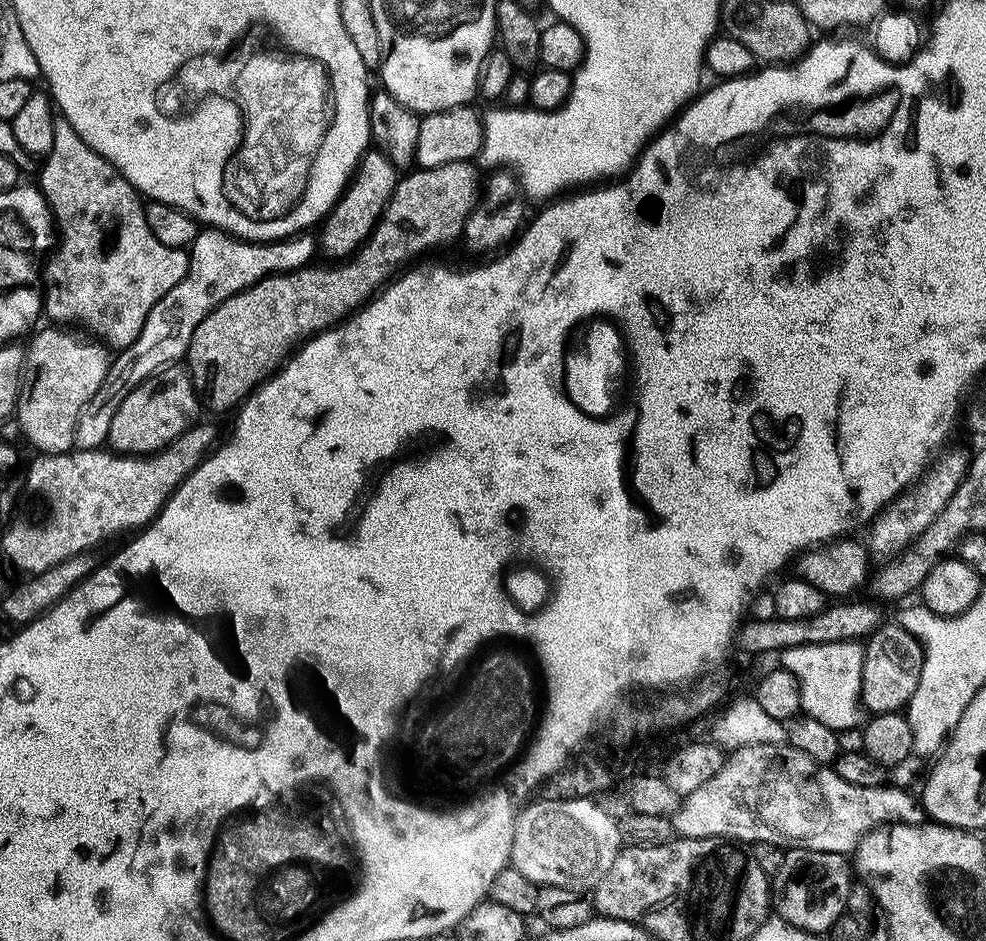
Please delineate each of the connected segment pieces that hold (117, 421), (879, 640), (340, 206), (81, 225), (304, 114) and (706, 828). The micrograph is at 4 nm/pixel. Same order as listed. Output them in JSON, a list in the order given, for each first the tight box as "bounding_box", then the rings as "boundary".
[{"bounding_box":[107,366,202,457],"boundary":[[[169,366],[139,384],[118,406],[112,419],[107,447],[122,456],[147,457],[168,448],[197,423],[202,401],[196,395],[187,367]]]},{"bounding_box":[861,622,924,714],"boundary":[[[888,622],[871,635],[864,652],[865,664],[861,688],[863,707],[872,714],[881,712],[903,713],[914,698],[914,690],[918,690],[918,682],[920,681],[922,666],[924,665],[924,646],[919,644],[909,632],[902,630],[899,623],[892,622],[891,624],[891,622]]]},{"bounding_box":[318,150,402,262],"boundary":[[[369,150],[364,153],[360,167],[352,178],[342,199],[336,203],[336,209],[323,221],[318,232],[318,248],[332,262],[343,262],[350,256],[355,256],[363,248],[366,241],[372,237],[377,222],[384,216],[384,210],[394,190],[400,185],[402,176],[390,158],[379,150]]]},{"bounding_box":[38,118,189,350],"boundary":[[[56,118],[53,130],[54,146],[43,161],[44,169],[38,181],[58,233],[58,247],[47,257],[48,269],[45,267],[42,272],[46,285],[44,312],[53,320],[53,325],[68,326],[71,320],[77,320],[93,332],[91,335],[100,344],[123,350],[138,338],[150,310],[184,280],[189,253],[182,248],[162,246],[162,242],[154,238],[146,222],[146,204],[140,193],[110,161],[78,138],[78,130],[74,130],[68,120]]]},{"bounding_box":[210,33,336,222],"boundary":[[[269,33],[267,39],[274,46],[278,45],[282,47],[280,52],[271,52],[270,49],[266,48],[258,53],[243,46],[241,38],[233,38],[232,44],[228,44],[228,60],[224,60],[224,52],[220,52],[220,64],[222,62],[228,62],[228,80],[226,82],[226,90],[210,90],[210,92],[218,92],[220,94],[219,99],[223,103],[232,104],[233,107],[238,109],[237,117],[243,118],[244,120],[244,143],[240,145],[240,149],[236,151],[236,156],[230,163],[226,166],[224,171],[224,193],[228,201],[233,204],[242,214],[246,214],[246,218],[251,220],[261,220],[262,222],[270,222],[271,220],[282,220],[288,213],[292,212],[296,208],[298,202],[300,201],[300,196],[304,193],[306,182],[308,181],[308,175],[310,170],[314,166],[314,150],[308,150],[310,152],[310,158],[306,154],[306,142],[312,142],[312,138],[316,134],[324,134],[326,138],[326,124],[328,124],[328,108],[330,108],[330,96],[336,96],[336,80],[332,80],[332,68],[328,68],[328,64],[324,64],[324,60],[319,60],[316,58],[314,60],[308,57],[302,57],[300,54],[300,49],[291,48],[288,46],[288,42],[284,41],[278,34],[274,35]]]},{"bounding_box":[670,744,918,857],"boundary":[[[759,744],[758,746],[750,746],[743,748],[737,752],[731,753],[725,759],[722,770],[714,778],[710,778],[710,782],[706,782],[706,786],[702,786],[702,790],[694,790],[694,794],[683,797],[683,804],[676,814],[671,817],[670,823],[676,827],[675,835],[686,840],[730,840],[739,842],[744,846],[755,846],[760,843],[770,843],[775,845],[783,845],[783,840],[789,840],[789,845],[797,848],[809,848],[810,850],[818,850],[826,854],[838,854],[839,856],[851,857],[855,853],[856,848],[862,843],[871,832],[875,832],[877,828],[891,826],[894,824],[911,824],[917,819],[916,808],[918,812],[918,800],[908,793],[903,787],[885,786],[882,788],[867,788],[866,786],[856,786],[850,782],[846,782],[846,778],[842,778],[837,774],[835,767],[827,764],[820,764],[814,758],[810,758],[810,754],[806,754],[802,750],[792,747],[791,744]]]}]

